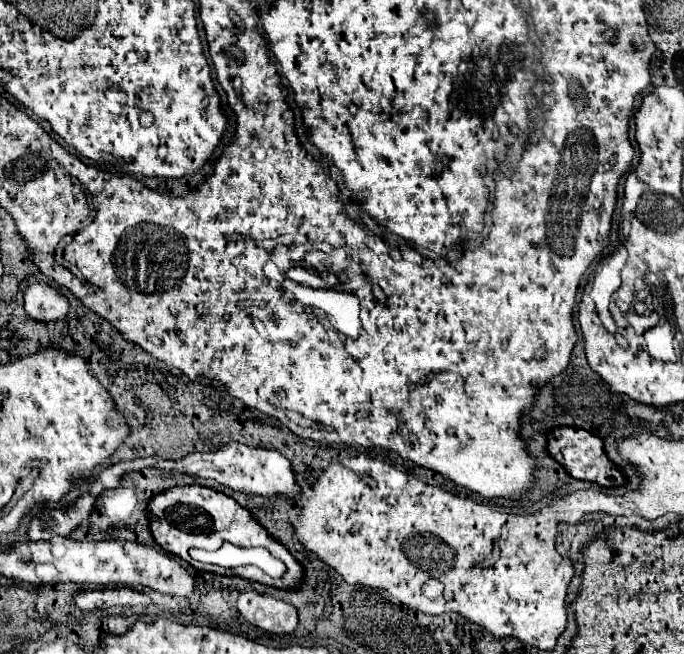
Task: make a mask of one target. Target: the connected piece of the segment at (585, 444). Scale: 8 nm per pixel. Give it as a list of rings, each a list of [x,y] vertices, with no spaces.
[[[556,427],[548,435],[546,451],[574,479],[592,481],[592,483],[598,483],[598,485],[604,485],[604,487],[616,487],[616,485],[624,485],[626,483],[624,475],[612,465],[612,461],[604,453],[602,439],[598,439],[596,435],[592,435],[592,433],[584,431],[584,429],[578,429],[578,427]]]

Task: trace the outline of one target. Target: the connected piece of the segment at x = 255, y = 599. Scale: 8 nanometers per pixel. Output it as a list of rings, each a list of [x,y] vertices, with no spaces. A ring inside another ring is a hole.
[[[248,591],[238,597],[236,605],[238,605],[240,615],[248,623],[252,623],[268,633],[282,635],[282,633],[292,633],[296,629],[298,617],[290,603]]]

